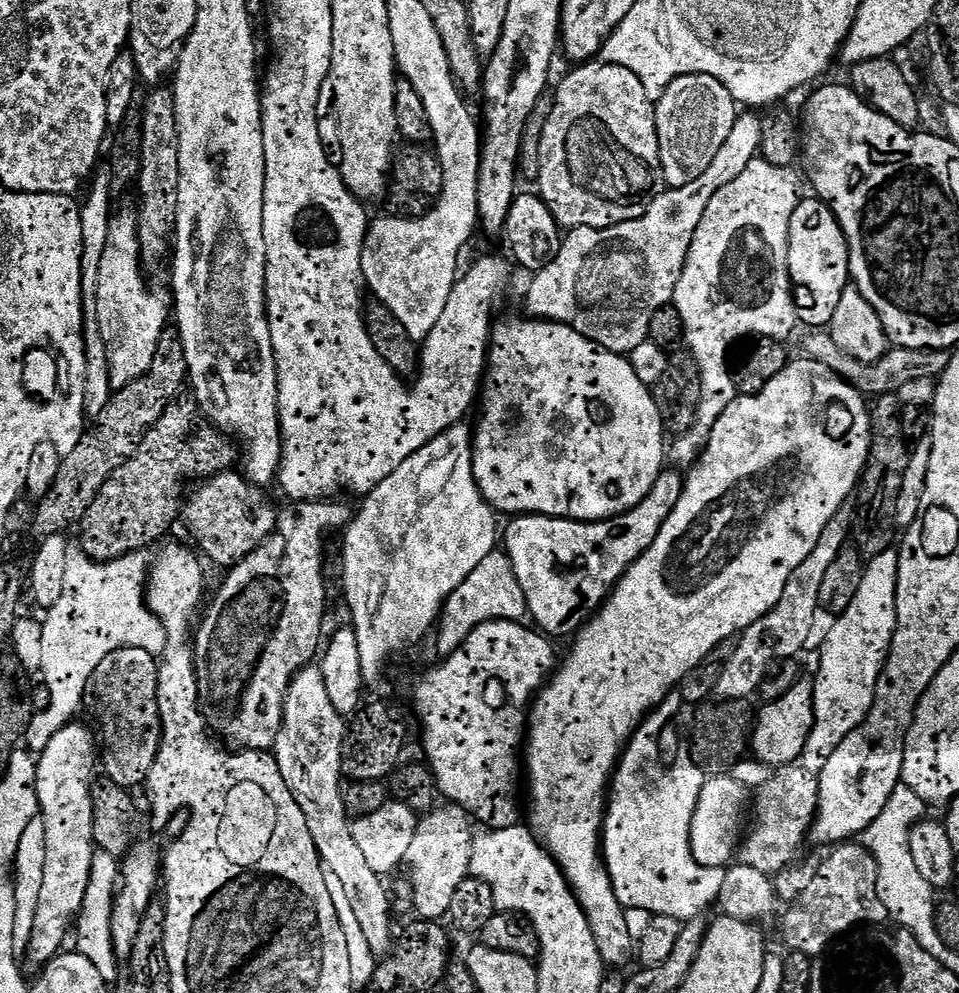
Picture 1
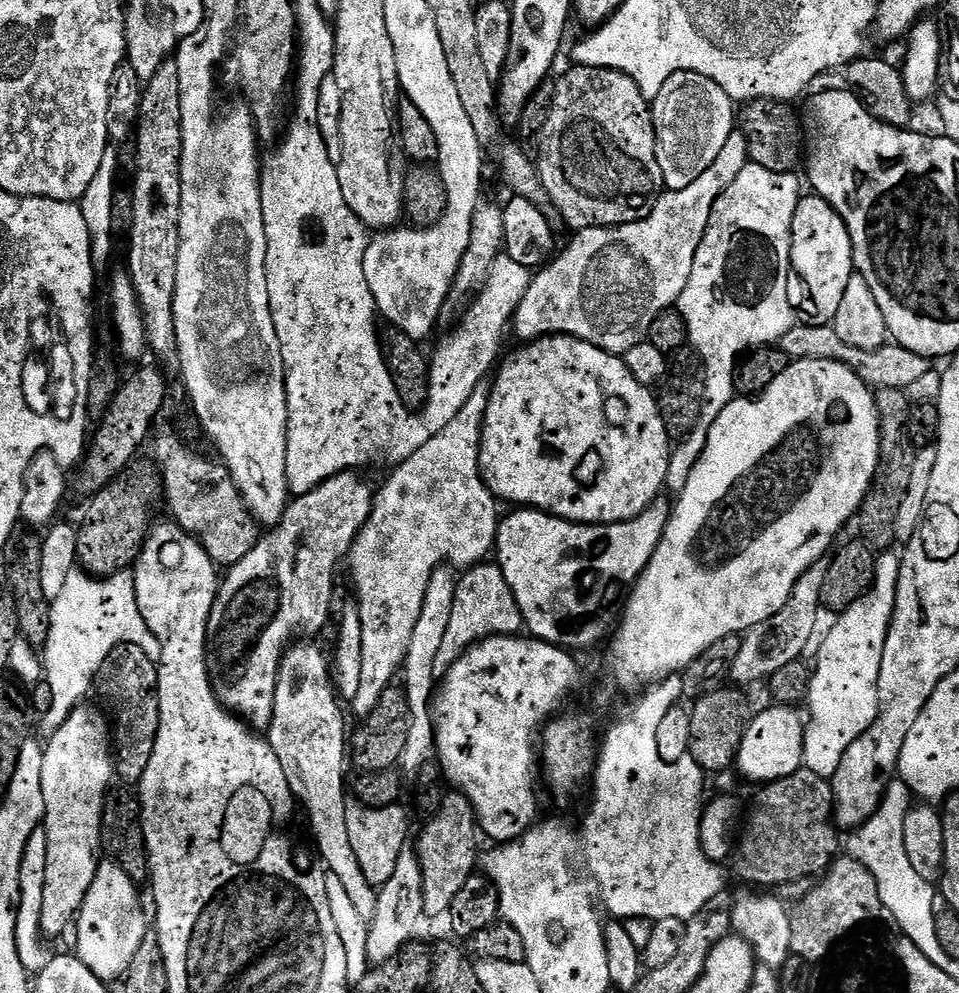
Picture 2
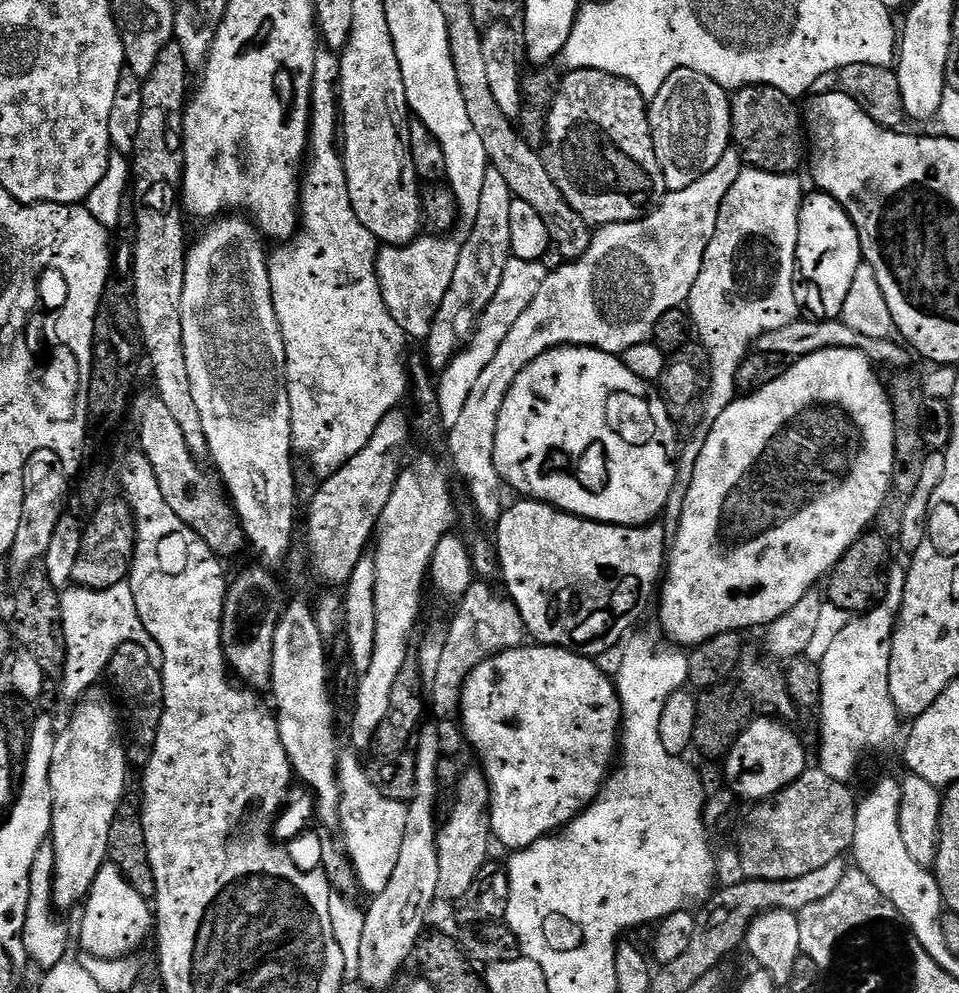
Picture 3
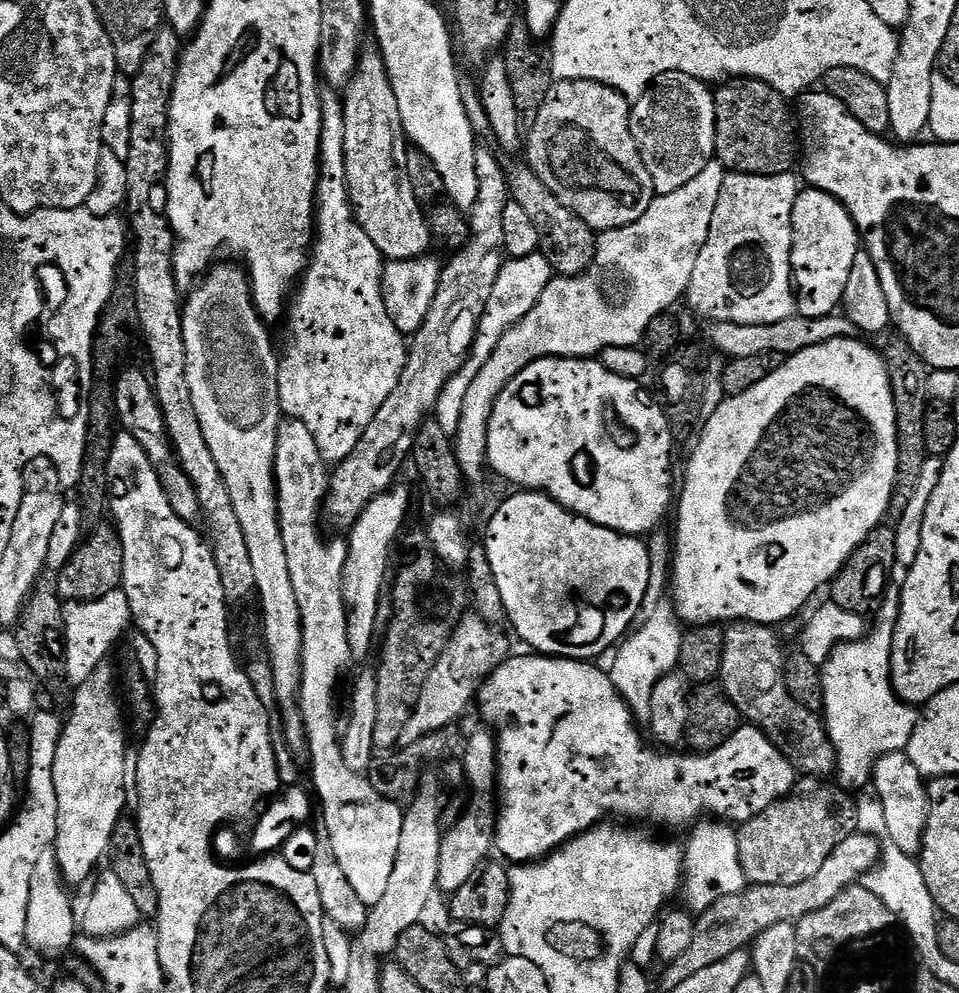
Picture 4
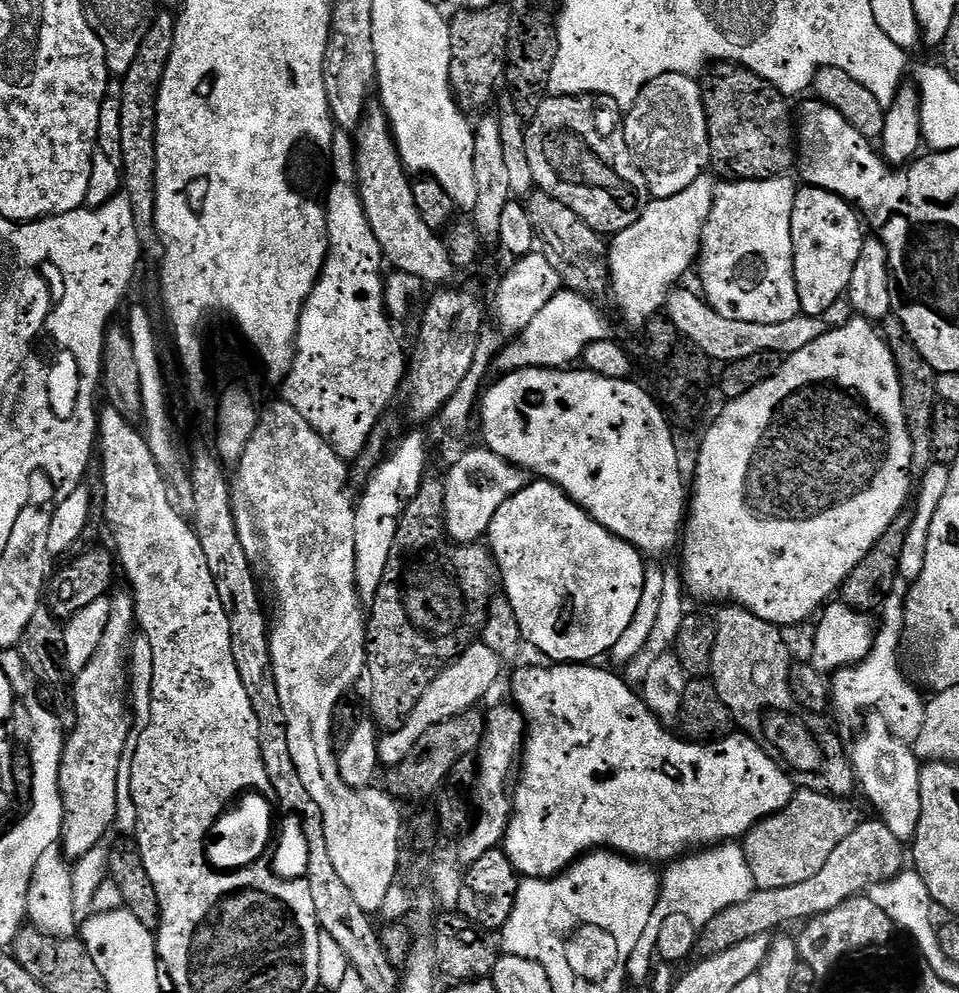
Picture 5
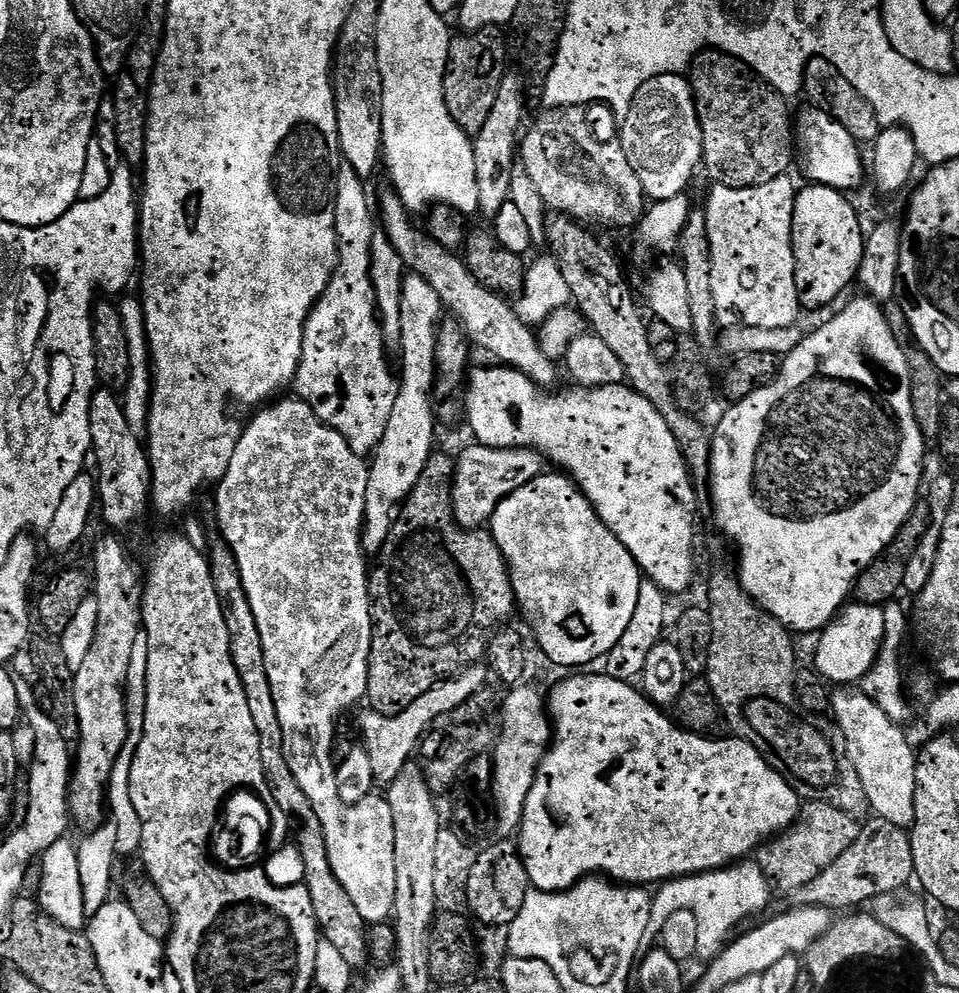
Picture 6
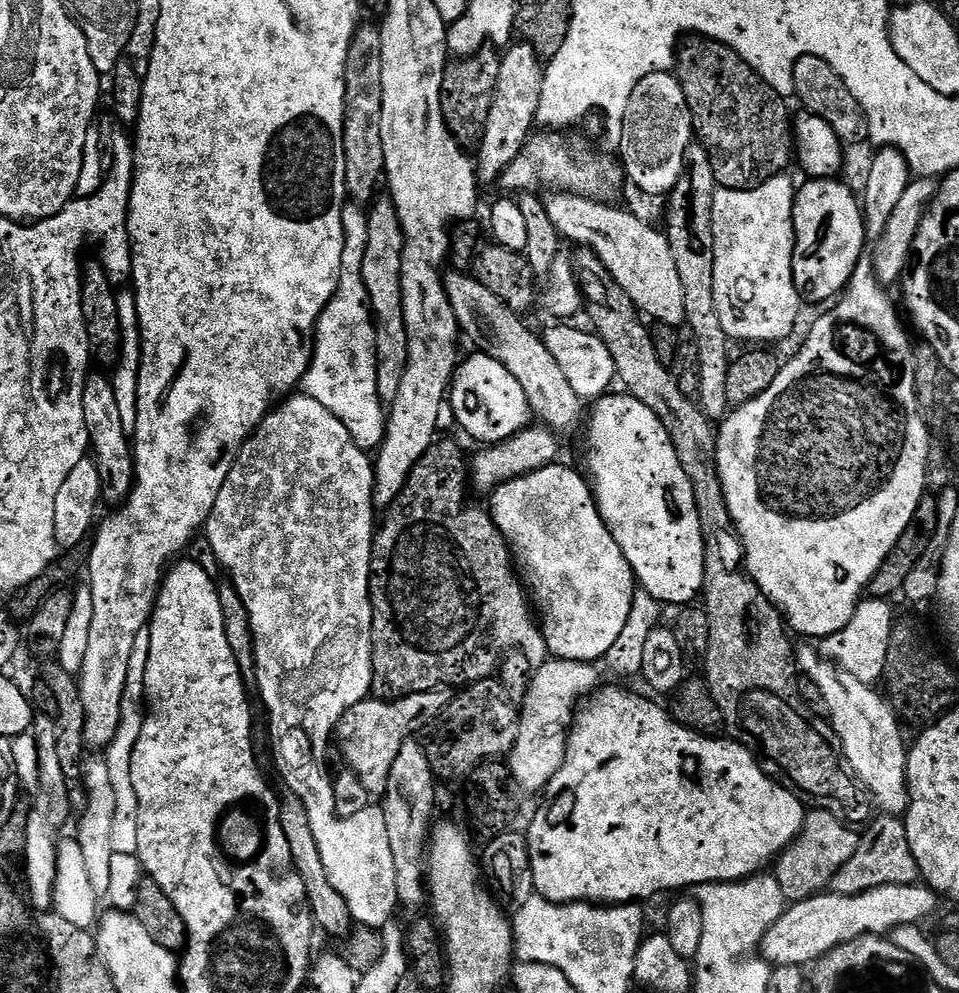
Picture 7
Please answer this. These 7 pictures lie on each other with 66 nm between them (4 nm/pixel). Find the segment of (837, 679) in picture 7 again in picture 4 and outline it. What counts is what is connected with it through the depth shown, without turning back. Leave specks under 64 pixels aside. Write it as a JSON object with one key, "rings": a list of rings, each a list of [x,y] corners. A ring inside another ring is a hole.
{"rings":[[[904,752],[887,753],[876,761],[871,783],[876,786],[874,794],[884,807],[887,839],[894,846],[898,846],[902,854],[919,857],[928,821],[928,790],[925,777],[921,776],[918,766],[914,766],[914,762],[910,762]]]}

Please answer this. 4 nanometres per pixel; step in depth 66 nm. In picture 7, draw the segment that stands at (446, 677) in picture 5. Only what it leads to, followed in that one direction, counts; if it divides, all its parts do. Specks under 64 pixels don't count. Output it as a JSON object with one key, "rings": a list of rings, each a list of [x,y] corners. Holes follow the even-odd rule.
{"rings":[[[447,691],[419,692],[401,696],[398,700],[377,700],[369,698],[358,702],[346,710],[346,714],[336,726],[335,743],[340,743],[340,752],[349,769],[355,772],[369,793],[383,794],[388,790],[388,779],[394,766],[394,760],[409,739],[415,728],[423,724],[431,725],[439,721],[449,711],[450,696]]]}

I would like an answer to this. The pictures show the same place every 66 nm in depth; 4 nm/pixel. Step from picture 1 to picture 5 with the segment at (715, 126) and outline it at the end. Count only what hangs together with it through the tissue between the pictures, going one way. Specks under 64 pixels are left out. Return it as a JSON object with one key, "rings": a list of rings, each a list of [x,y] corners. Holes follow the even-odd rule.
{"rings":[[[667,72],[658,78],[654,78],[640,91],[640,98],[634,102],[632,108],[627,109],[624,120],[624,132],[622,138],[626,146],[632,152],[632,157],[642,170],[646,178],[649,197],[661,200],[670,198],[690,182],[694,182],[699,176],[705,175],[706,169],[711,165],[710,134],[708,133],[708,119],[702,102],[700,84],[692,76],[683,76],[677,72]]]}

